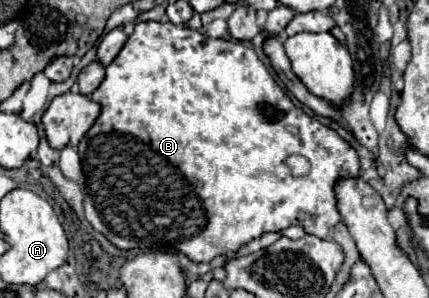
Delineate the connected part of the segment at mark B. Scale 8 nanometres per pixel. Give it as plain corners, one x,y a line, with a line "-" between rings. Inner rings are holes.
139,22
135,26
135,32
127,38
125,46
117,54
117,58
107,66
105,80
101,86
91,94
91,98
101,106
101,114
95,120
95,124
89,128
89,132
79,142
79,156
85,172
85,216
91,222
91,226
101,232
113,246
119,250
165,250
175,248
183,252
193,262
211,262
215,256
225,252
237,252
243,244
247,244
253,238
259,238
263,232
277,232
285,230
287,226
299,224
305,228
307,234
315,234
319,238
325,238
327,232
341,222
337,200
335,200
335,184
343,178
357,178
359,176
359,154
357,150
343,140
333,128
321,124
319,120
307,116
303,110
299,110
289,96
281,90
281,86
275,82
271,72
265,68
265,64
257,58
253,48
243,46
241,42
229,42
229,40
213,40
207,34
201,34
187,26
175,26
171,22
-
291,128
297,132
293,134
-
301,154
311,160
311,172
307,178
295,178
291,176
289,168
283,164
287,156

